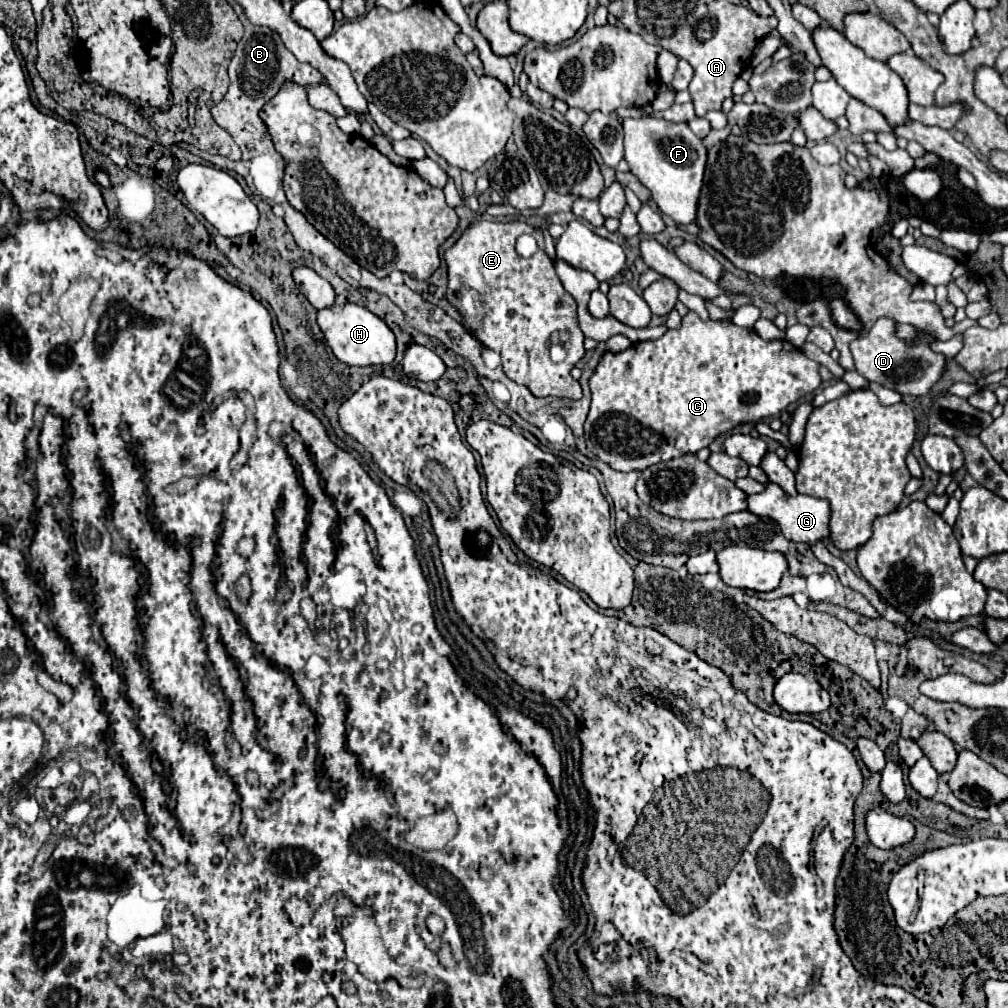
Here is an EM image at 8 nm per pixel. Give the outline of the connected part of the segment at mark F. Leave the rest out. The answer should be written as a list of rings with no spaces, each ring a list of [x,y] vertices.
[[[656,116],[624,118],[624,160],[630,172],[652,192],[660,212],[668,214],[678,224],[696,220],[696,202],[702,186],[706,148],[700,138],[688,130],[688,124],[674,124]]]

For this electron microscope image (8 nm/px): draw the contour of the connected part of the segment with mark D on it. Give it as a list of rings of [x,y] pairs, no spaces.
[[[880,318],[864,338],[856,338],[850,342],[850,352],[854,356],[856,372],[862,374],[870,382],[878,382],[884,388],[896,390],[898,394],[910,394],[910,396],[926,396],[934,384],[940,380],[940,376],[946,370],[946,356],[936,354],[930,348],[930,342],[920,342],[924,336],[936,338],[932,332],[918,330],[918,334],[910,340],[898,338],[896,336],[896,326],[898,322],[894,318]]]

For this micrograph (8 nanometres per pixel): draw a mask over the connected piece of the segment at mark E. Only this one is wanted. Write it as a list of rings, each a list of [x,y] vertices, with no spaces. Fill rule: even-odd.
[[[478,220],[470,224],[462,236],[454,242],[444,252],[444,260],[448,266],[448,302],[462,314],[464,322],[470,326],[474,338],[478,338],[488,350],[494,350],[500,360],[504,374],[514,380],[516,384],[524,384],[534,396],[560,396],[560,398],[570,398],[570,400],[580,400],[582,398],[582,388],[578,380],[572,378],[572,368],[576,362],[580,362],[586,354],[582,342],[584,334],[578,328],[578,312],[576,312],[576,300],[564,290],[560,278],[554,272],[554,264],[548,258],[544,250],[544,238],[542,232],[536,230],[534,226],[514,220],[514,222],[496,222],[496,220]],[[520,234],[532,234],[538,242],[538,252],[532,258],[522,258],[516,254],[516,238]],[[566,330],[570,332],[568,340],[568,356],[564,362],[556,364],[550,360],[546,342],[548,338],[558,332]]]

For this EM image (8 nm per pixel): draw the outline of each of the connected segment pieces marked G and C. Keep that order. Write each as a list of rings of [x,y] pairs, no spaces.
[[[768,482],[766,488],[758,494],[750,494],[746,498],[748,510],[756,516],[768,516],[776,520],[782,528],[782,534],[792,540],[792,542],[804,542],[804,544],[814,544],[822,538],[828,536],[828,518],[830,518],[830,506],[828,500],[824,498],[814,498],[814,496],[788,496],[778,484]]]
[[[690,312],[688,316],[682,318],[682,326],[678,330],[668,330],[662,338],[652,340],[652,342],[636,342],[632,344],[628,350],[612,354],[606,352],[604,358],[600,360],[594,376],[590,378],[590,390],[592,390],[592,404],[590,404],[590,412],[588,418],[584,422],[584,440],[586,440],[586,448],[600,458],[602,462],[606,462],[610,468],[620,470],[620,472],[630,472],[630,470],[644,470],[652,464],[658,464],[662,460],[670,460],[670,458],[678,458],[682,454],[688,452],[698,452],[700,448],[706,448],[718,434],[728,432],[732,428],[736,428],[738,424],[746,424],[746,422],[758,422],[762,418],[768,416],[776,416],[782,410],[786,410],[790,404],[796,404],[802,396],[812,394],[818,386],[820,386],[820,374],[818,374],[820,364],[806,358],[802,354],[800,348],[796,348],[794,344],[786,344],[784,340],[762,340],[754,330],[748,328],[740,328],[736,324],[732,324],[730,320],[700,320],[700,316],[696,312]]]

